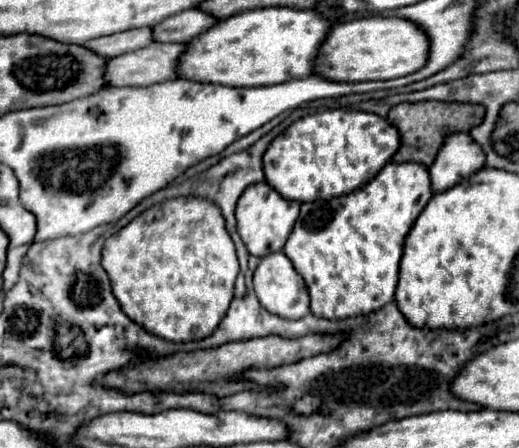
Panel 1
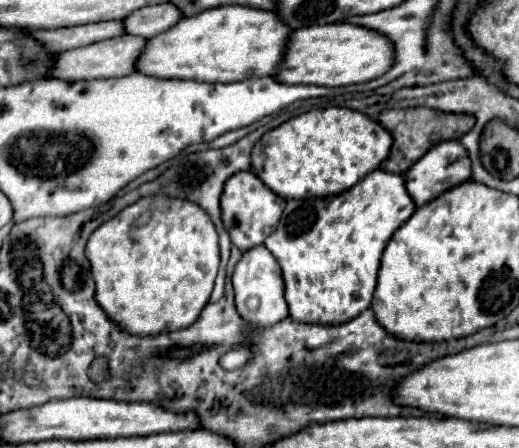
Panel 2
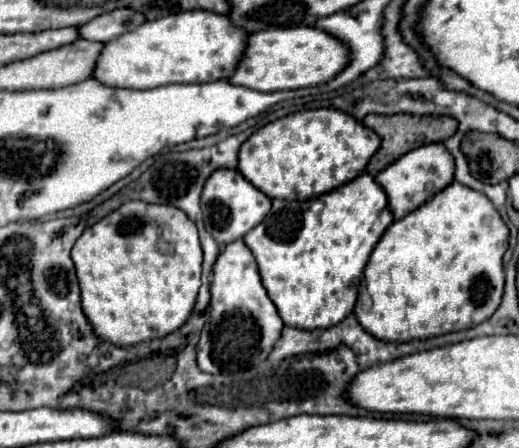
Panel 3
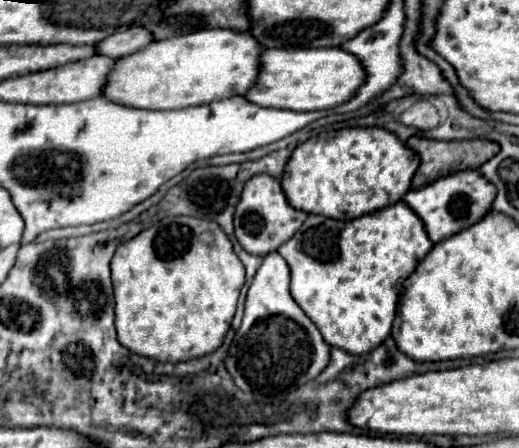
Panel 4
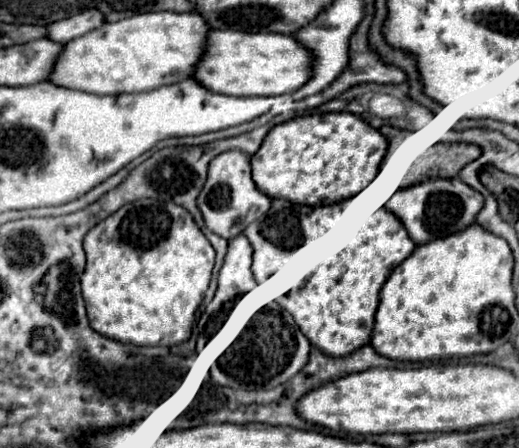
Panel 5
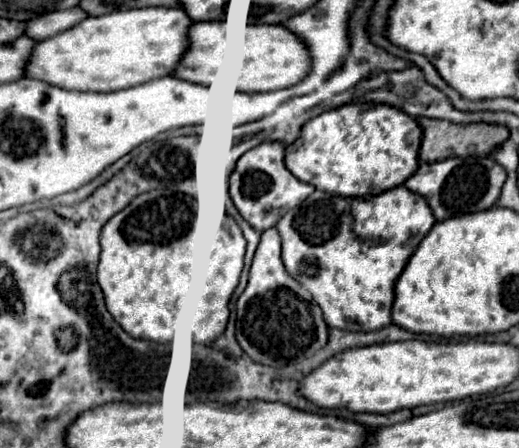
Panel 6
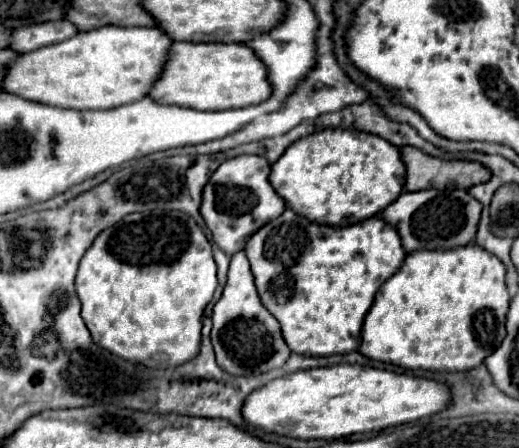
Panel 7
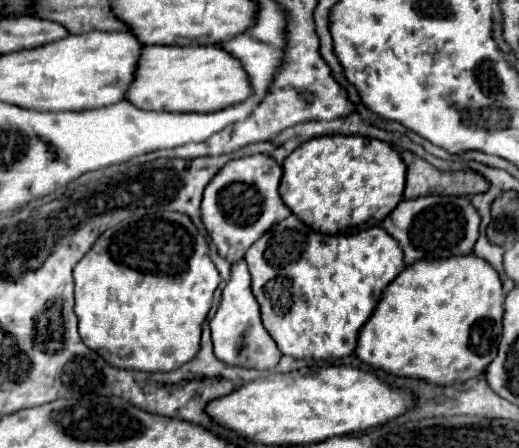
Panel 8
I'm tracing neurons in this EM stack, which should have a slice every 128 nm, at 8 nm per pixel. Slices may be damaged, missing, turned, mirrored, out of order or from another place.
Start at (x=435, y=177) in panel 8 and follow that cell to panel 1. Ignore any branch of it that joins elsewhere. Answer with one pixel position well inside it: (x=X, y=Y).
(x=423, y=127)

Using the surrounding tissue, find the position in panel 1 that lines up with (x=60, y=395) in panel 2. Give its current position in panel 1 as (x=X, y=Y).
(x=85, y=410)

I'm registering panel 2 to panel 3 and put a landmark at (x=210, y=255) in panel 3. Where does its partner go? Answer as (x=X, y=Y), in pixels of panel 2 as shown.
(x=224, y=255)

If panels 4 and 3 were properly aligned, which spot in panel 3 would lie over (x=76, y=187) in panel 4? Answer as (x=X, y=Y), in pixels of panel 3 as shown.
(x=37, y=175)

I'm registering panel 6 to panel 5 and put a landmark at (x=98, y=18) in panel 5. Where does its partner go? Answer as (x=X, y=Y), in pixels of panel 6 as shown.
(x=100, y=10)

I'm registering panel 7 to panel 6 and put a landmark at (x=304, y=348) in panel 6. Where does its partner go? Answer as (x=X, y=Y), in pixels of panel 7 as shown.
(x=273, y=367)

